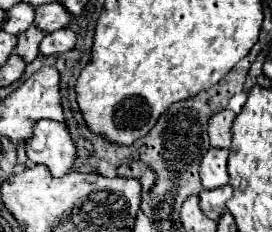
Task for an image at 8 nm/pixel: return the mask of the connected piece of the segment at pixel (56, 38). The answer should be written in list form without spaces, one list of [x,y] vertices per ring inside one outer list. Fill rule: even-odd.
[[[62,28],[60,32],[50,32],[44,36],[40,44],[40,54],[60,54],[72,50],[76,44],[76,34],[70,28]]]

